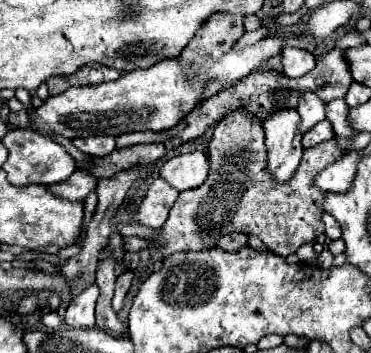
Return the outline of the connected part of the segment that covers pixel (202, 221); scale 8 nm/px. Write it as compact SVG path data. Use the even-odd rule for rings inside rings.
M236 108L216 124L208 140L208 178L202 186L180 192L160 230L156 248L160 248L164 256L178 250L208 250L216 246L222 234L242 230L242 234L258 236L266 248L278 256L294 254L302 244L316 240L324 232L320 206L324 204L326 192L314 186L314 178L342 156L344 150L338 148L336 140L306 148L294 176L288 182L276 182L266 170L266 144L260 120Z

